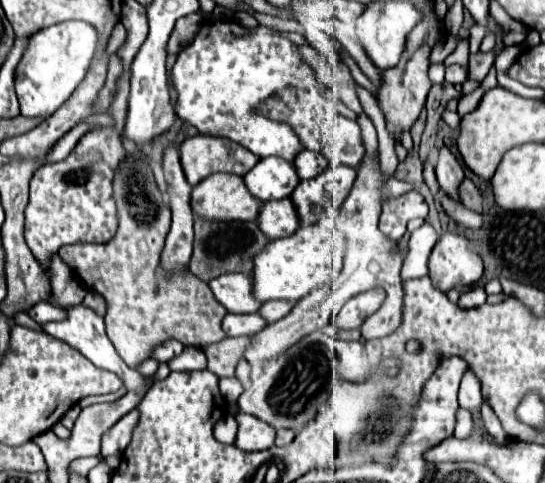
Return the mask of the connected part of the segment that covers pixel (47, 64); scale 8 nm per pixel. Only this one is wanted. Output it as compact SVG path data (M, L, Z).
M80 20L62 22L36 32L16 68L16 94L22 116L50 116L88 74L98 48L98 30Z

